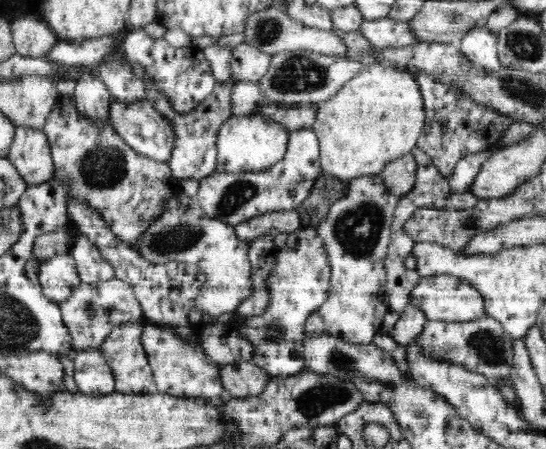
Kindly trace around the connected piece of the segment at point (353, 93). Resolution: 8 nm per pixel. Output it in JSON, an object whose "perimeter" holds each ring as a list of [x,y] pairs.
{"perimeter":[[[382,63],[365,64],[332,98],[316,105],[317,117],[313,131],[318,137],[322,173],[333,175],[344,184],[364,176],[380,175],[388,163],[406,156],[417,147],[425,128],[426,111],[420,85],[410,71]]]}

